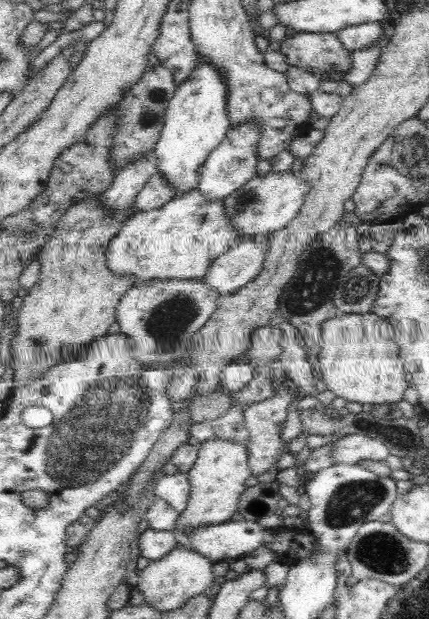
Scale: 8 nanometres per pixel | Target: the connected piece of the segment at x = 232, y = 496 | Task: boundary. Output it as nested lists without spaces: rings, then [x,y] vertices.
[[[214,436],[212,440],[201,441],[198,446],[196,463],[187,473],[190,478],[190,497],[186,509],[176,521],[176,527],[184,533],[201,525],[228,522],[232,514],[236,513],[239,497],[246,489],[244,481],[251,476],[247,442],[218,439]]]

